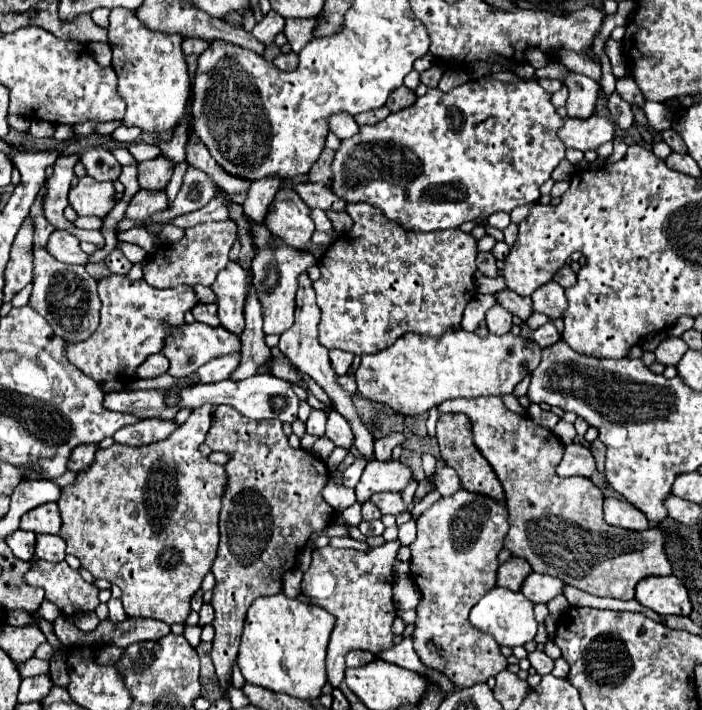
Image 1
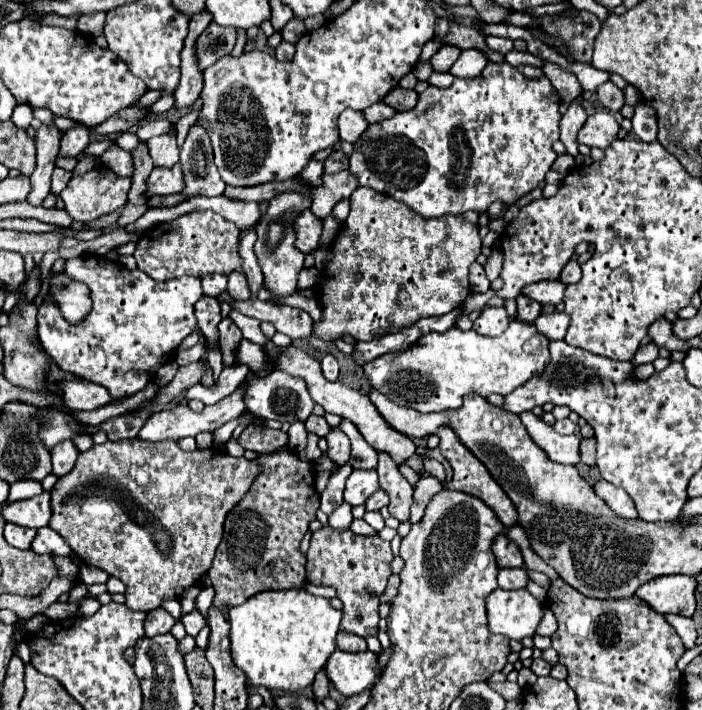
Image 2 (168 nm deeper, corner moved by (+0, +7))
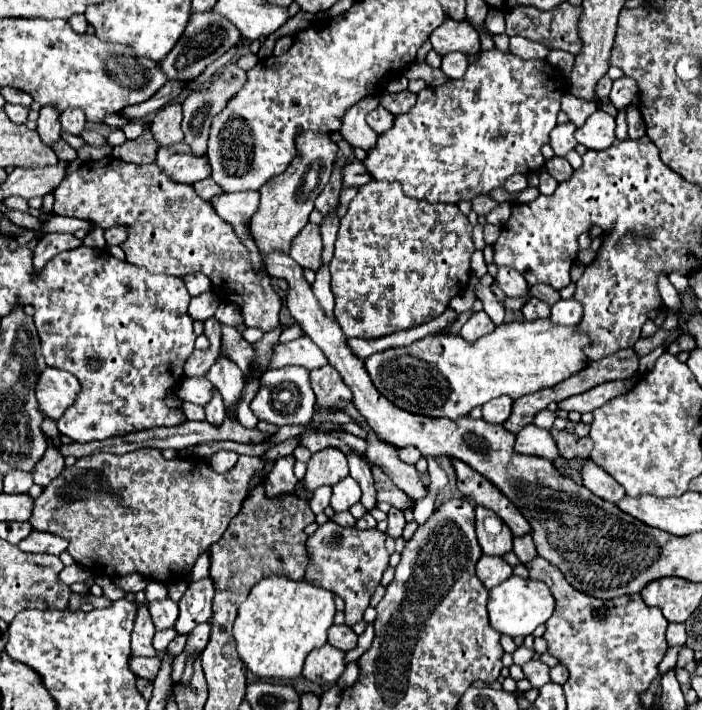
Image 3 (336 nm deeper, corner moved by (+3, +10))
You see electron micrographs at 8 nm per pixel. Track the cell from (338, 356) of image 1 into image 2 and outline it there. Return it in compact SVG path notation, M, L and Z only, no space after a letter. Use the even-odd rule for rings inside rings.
M326 355L322 359L322 375L326 377L326 381L338 381L338 361L332 357L332 355Z

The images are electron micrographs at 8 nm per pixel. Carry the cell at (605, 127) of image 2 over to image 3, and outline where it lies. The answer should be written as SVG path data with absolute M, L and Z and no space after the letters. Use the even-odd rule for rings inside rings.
M603 110L593 112L587 122L575 132L579 144L593 148L593 150L607 150L615 144L615 118Z

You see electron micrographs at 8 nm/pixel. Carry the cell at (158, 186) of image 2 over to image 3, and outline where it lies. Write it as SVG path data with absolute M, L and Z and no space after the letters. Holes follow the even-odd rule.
M183 142L179 146L159 148L155 162L171 180L183 184L193 184L211 174L207 158L195 158Z

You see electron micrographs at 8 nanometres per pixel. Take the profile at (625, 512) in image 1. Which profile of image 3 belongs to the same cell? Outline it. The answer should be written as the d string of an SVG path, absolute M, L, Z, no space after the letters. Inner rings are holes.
M587 460L583 466L583 486L589 488L595 496L613 504L625 498L625 490L619 486L619 482L615 482L615 478L611 478L591 460Z

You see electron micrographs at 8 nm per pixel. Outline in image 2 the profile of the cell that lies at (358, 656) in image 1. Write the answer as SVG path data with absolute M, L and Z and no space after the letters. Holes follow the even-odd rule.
M338 631L336 647L342 651L366 651L366 641L364 641L364 637L358 637L354 633Z

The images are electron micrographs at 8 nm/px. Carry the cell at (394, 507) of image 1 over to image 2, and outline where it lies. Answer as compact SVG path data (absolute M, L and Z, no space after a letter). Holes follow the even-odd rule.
M380 453L380 461L378 461L376 471L378 471L380 487L390 497L390 505L388 505L390 515L396 517L400 523L408 521L410 505L412 505L412 485L408 485L408 481L400 475L398 467L394 465L394 461L386 453Z

